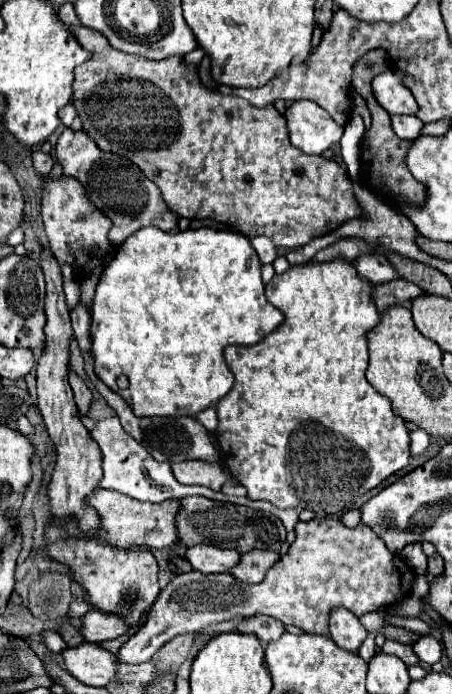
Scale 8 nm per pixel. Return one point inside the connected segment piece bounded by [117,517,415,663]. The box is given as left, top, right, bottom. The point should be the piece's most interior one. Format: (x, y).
(329, 565)

